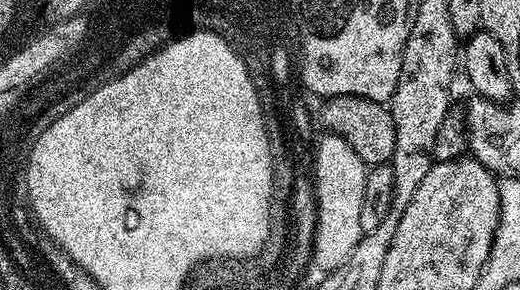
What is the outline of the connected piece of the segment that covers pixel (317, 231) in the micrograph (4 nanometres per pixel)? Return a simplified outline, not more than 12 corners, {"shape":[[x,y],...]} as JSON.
{"shape":[[339,135],[315,151],[313,263],[361,241],[368,164]]}

